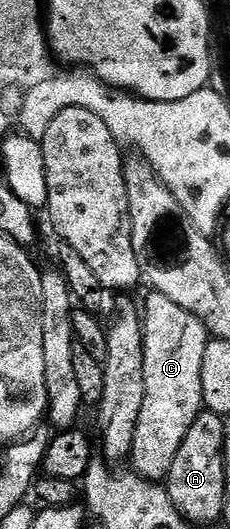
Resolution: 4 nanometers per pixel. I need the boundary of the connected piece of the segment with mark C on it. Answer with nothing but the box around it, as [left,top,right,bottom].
[130,293,210,481]

